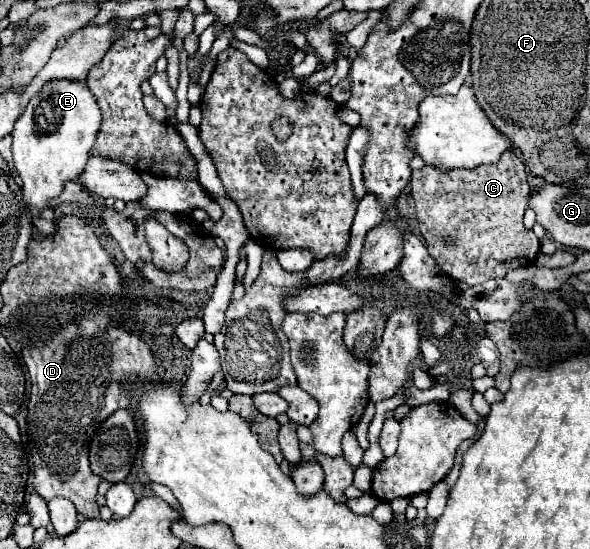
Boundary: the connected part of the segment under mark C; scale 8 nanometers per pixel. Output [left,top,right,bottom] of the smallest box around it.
[409,151,539,283]

